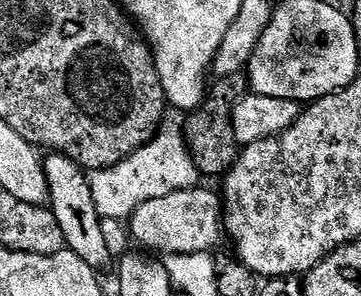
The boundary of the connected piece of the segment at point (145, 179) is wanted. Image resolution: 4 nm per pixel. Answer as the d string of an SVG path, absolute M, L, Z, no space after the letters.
M159 131L113 167L94 171L88 176L87 195L91 200L92 210L102 220L124 220L133 214L134 208L147 201L155 201L155 197L167 197L167 193L186 191L188 187L198 186L202 182L202 172L188 157L180 132Z

